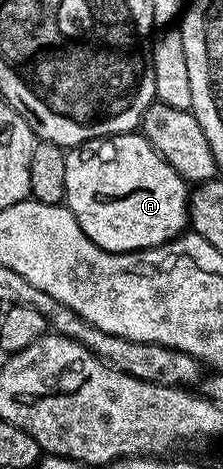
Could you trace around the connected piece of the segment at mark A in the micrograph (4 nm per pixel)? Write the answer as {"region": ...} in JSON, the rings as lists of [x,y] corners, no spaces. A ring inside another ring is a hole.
{"region":[[[141,132],[118,133],[114,137],[97,137],[69,150],[64,167],[66,208],[72,211],[76,223],[100,247],[109,253],[131,253],[137,249],[155,249],[166,241],[173,241],[187,228],[190,195],[188,182],[177,173]]]}

